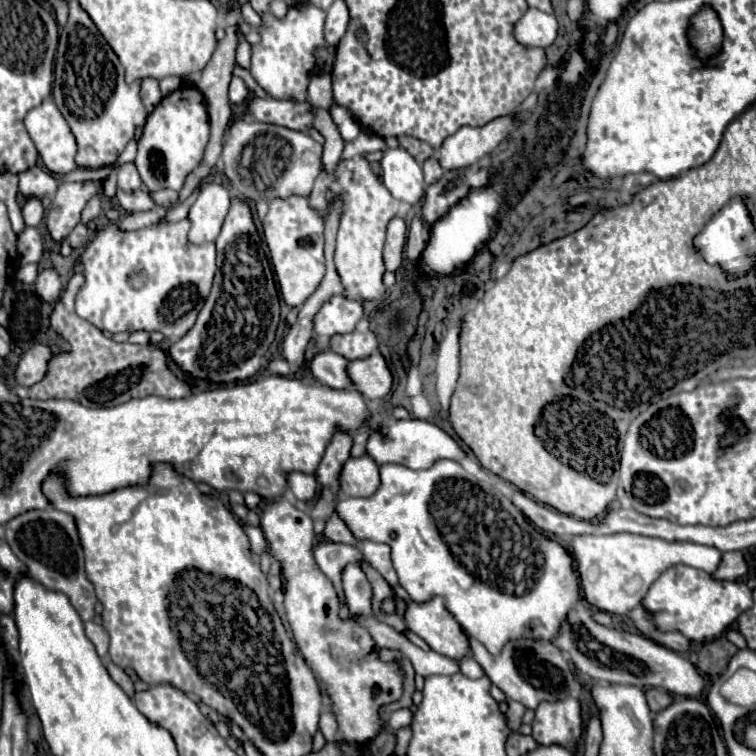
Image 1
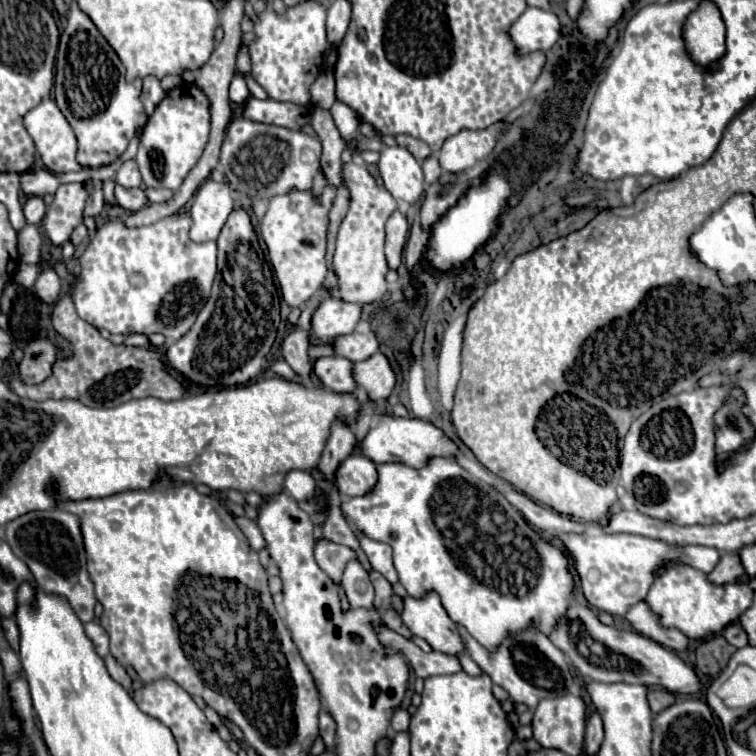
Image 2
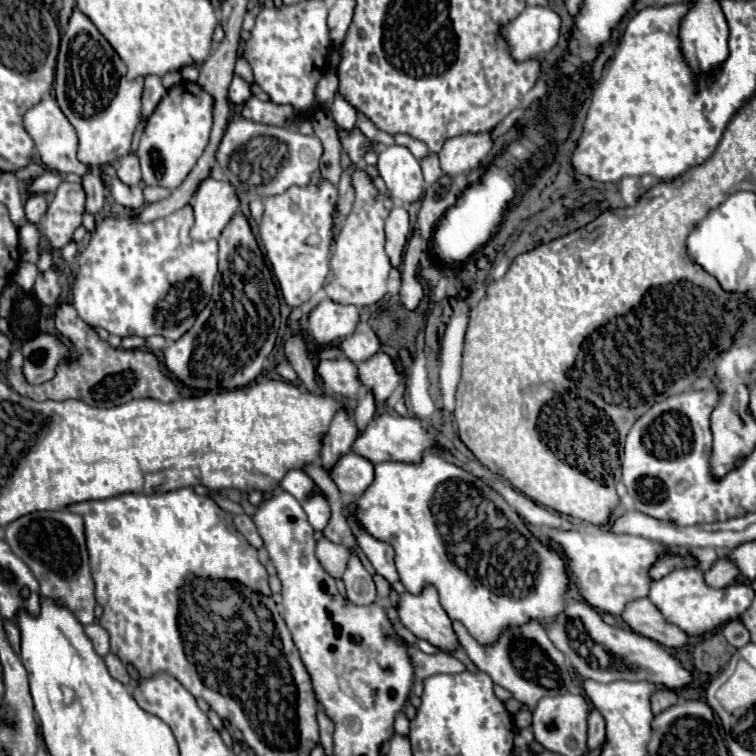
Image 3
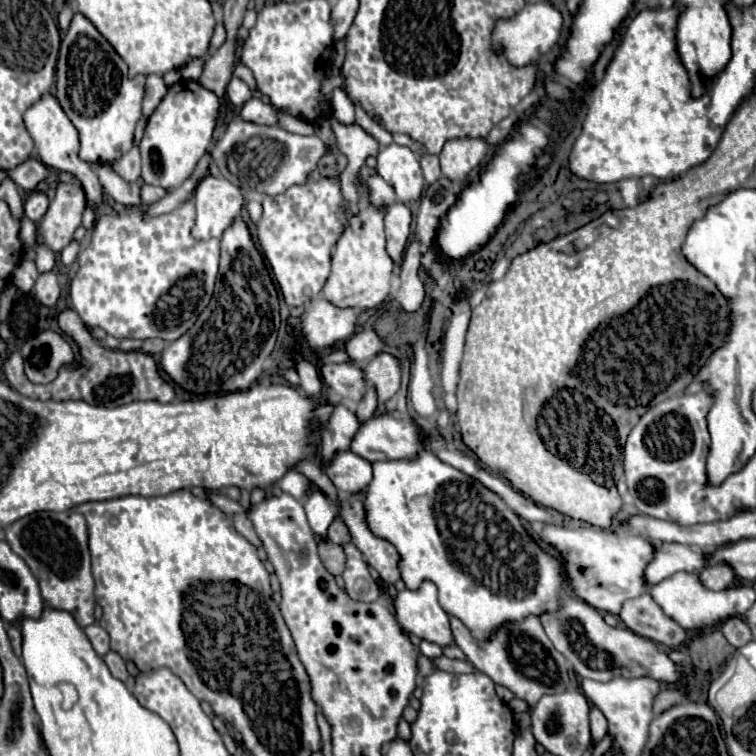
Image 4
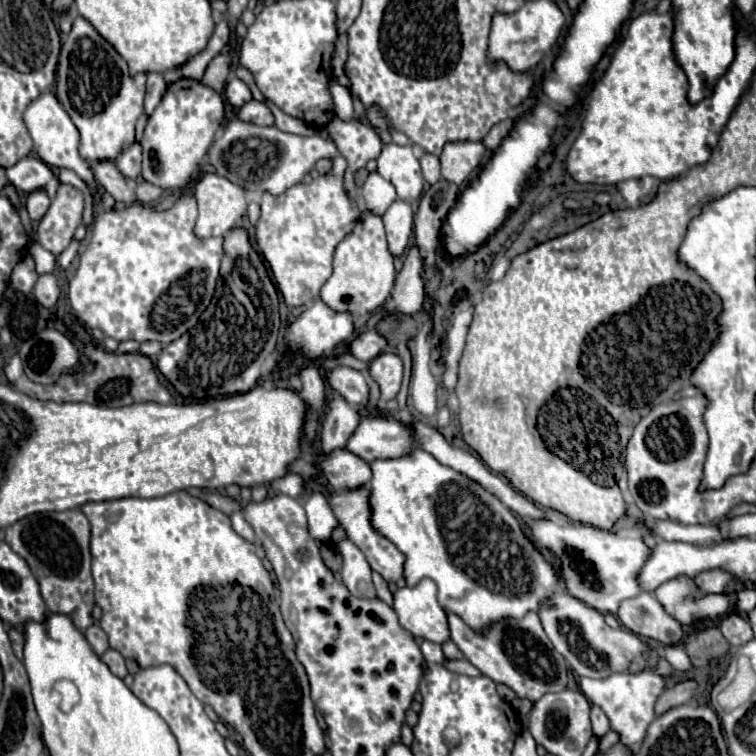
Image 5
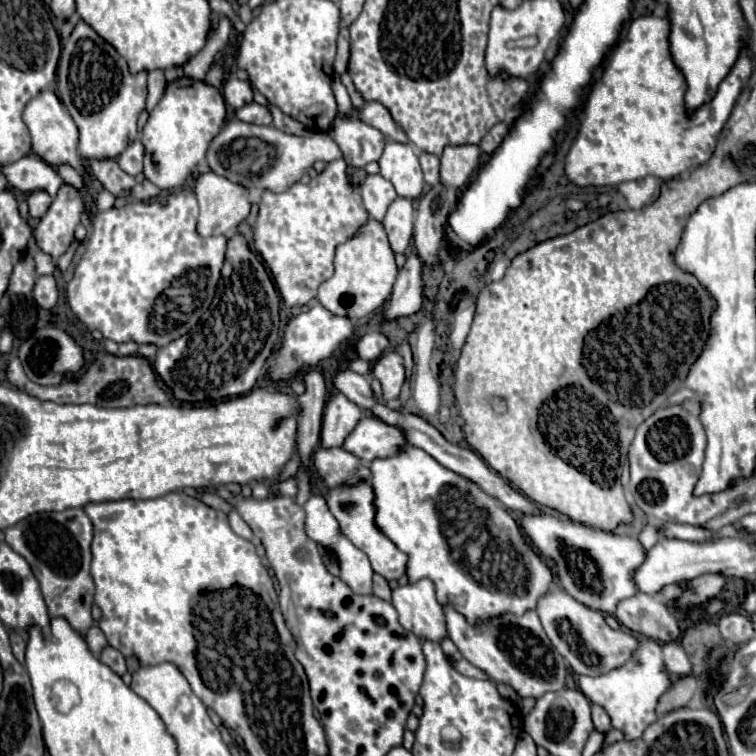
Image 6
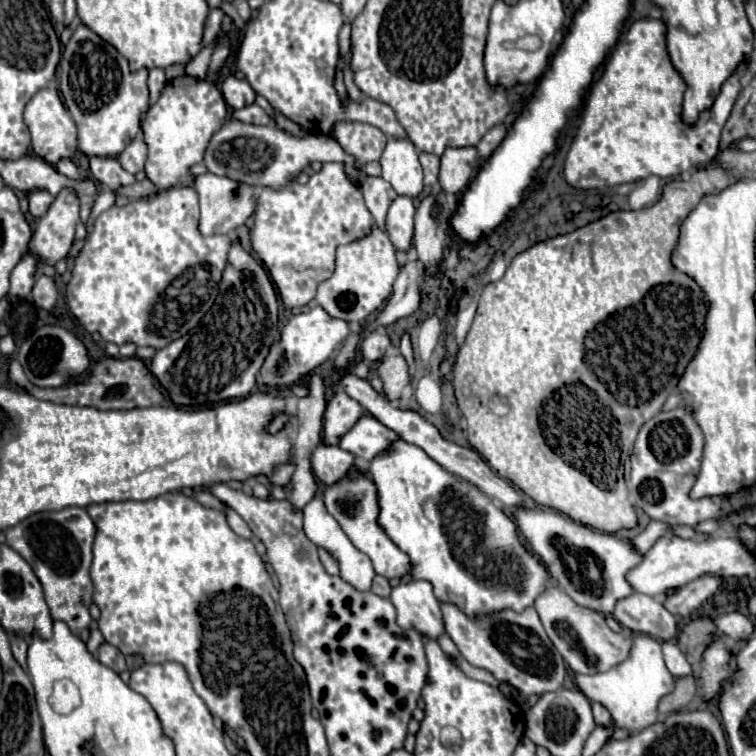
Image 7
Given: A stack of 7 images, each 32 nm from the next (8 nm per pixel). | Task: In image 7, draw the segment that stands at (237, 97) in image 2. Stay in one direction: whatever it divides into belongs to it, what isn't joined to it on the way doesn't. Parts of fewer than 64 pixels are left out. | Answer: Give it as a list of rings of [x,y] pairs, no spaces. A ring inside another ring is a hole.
[[[228,76],[222,84],[220,84],[222,96],[226,100],[228,106],[232,108],[244,108],[248,104],[254,102],[254,90],[246,80],[238,80],[236,76]]]

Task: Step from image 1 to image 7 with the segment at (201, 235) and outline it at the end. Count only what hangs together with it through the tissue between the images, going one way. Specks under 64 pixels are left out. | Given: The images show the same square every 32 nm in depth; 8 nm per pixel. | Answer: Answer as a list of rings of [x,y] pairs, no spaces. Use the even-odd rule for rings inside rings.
[[[206,172],[202,176],[196,176],[194,188],[196,188],[198,200],[200,200],[200,224],[198,224],[198,230],[204,236],[232,234],[254,212],[256,202],[252,198],[252,188],[248,184],[240,184],[240,182],[234,182],[234,180],[226,178],[226,176],[216,176],[216,174]]]

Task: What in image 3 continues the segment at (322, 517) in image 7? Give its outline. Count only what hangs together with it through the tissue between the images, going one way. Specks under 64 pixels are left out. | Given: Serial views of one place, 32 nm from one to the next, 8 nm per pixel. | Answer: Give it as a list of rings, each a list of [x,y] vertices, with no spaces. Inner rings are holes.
[[[312,494],[308,500],[302,502],[302,508],[308,514],[308,520],[314,526],[314,530],[326,528],[328,520],[330,520],[330,506],[322,494]],[[352,552],[352,558],[348,562],[348,568],[342,576],[342,582],[346,586],[346,596],[352,604],[372,604],[376,600],[376,586],[370,576],[370,572],[362,566],[356,552]]]

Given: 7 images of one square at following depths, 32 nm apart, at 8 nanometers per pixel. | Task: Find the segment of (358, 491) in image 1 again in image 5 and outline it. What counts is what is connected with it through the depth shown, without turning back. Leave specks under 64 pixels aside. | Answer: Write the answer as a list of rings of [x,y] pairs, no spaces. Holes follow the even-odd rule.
[[[334,450],[328,456],[320,454],[318,468],[324,472],[330,486],[336,492],[348,490],[348,488],[362,488],[372,478],[370,464],[360,460],[360,456],[348,450]]]

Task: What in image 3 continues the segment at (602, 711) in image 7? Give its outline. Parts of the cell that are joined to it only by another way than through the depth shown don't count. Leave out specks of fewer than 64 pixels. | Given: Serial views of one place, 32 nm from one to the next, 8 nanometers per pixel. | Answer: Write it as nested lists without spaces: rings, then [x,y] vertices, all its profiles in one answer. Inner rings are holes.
[[[598,710],[590,712],[588,718],[588,752],[596,750],[602,742],[604,742],[606,734],[604,734],[604,718]]]

